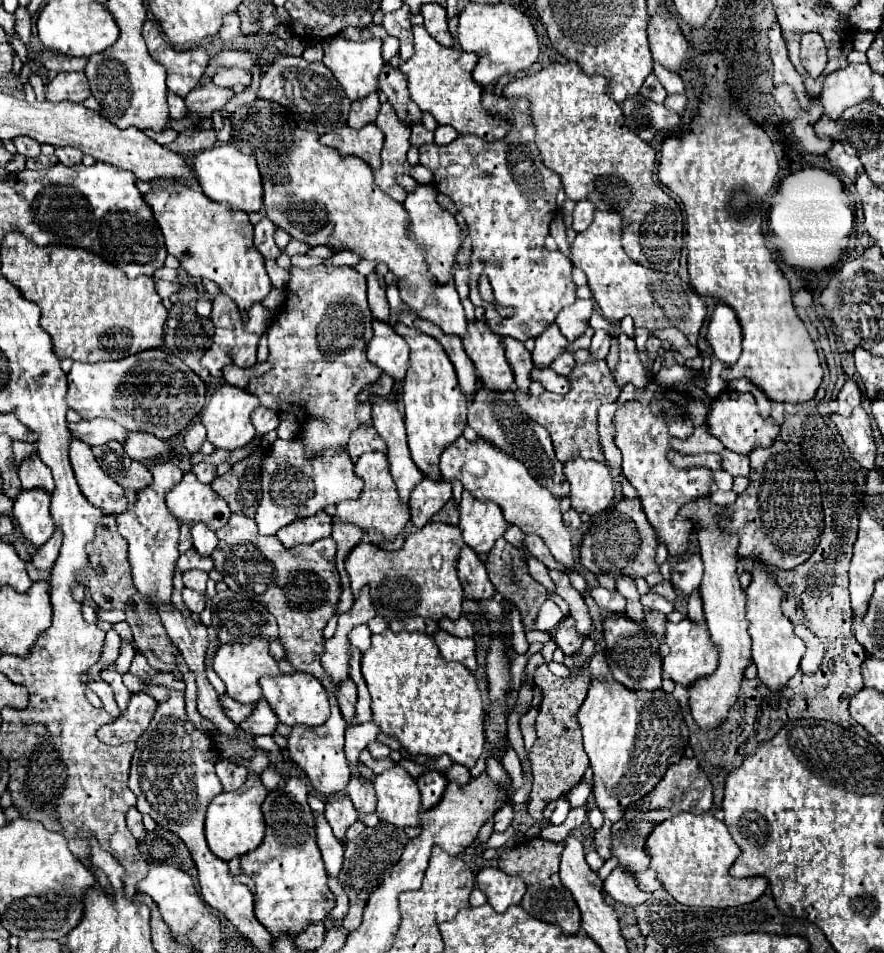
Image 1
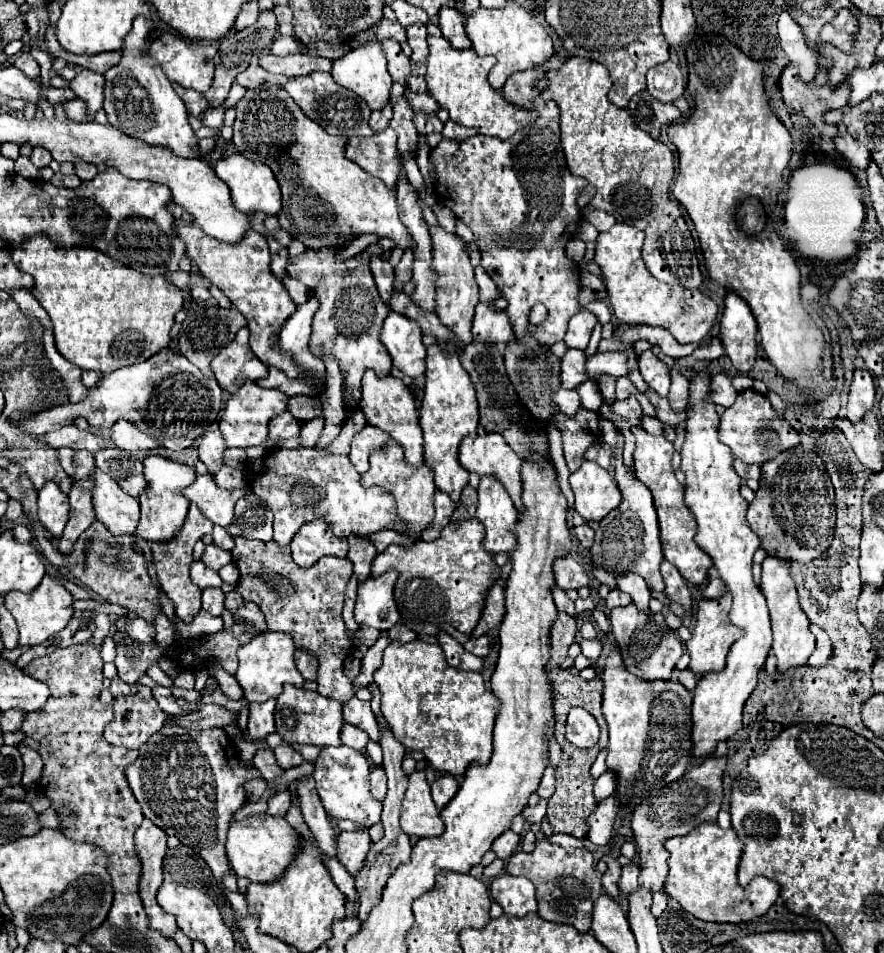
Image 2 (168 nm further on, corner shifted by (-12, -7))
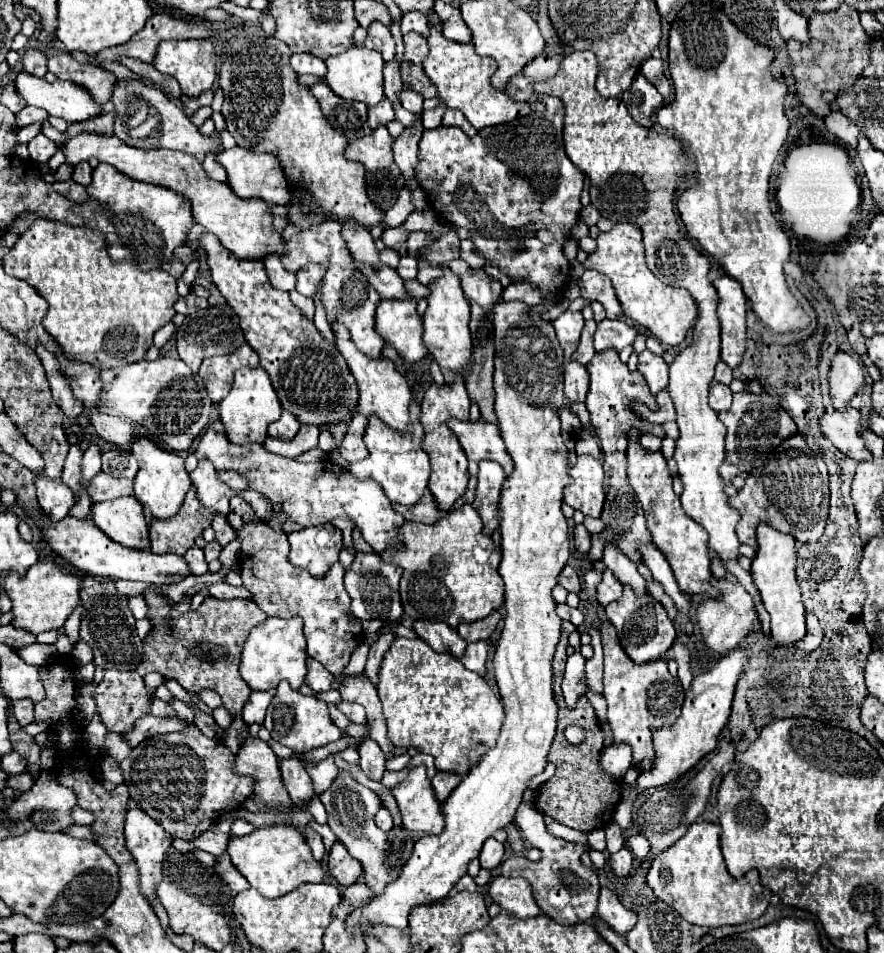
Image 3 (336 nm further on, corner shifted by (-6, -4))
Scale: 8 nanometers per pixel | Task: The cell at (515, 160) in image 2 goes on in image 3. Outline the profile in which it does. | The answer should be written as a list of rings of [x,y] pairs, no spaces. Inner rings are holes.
[[[545,98],[545,112],[531,112],[513,122],[489,126],[479,130],[473,138],[469,138],[457,126],[439,126],[433,130],[425,130],[419,140],[419,164],[415,166],[415,178],[419,186],[425,190],[433,210],[451,222],[453,226],[463,226],[473,232],[471,242],[475,250],[489,260],[489,264],[497,266],[505,272],[513,282],[527,280],[541,288],[547,296],[545,306],[535,306],[533,312],[541,314],[541,310],[555,306],[557,296],[561,296],[561,288],[569,280],[569,262],[563,256],[563,244],[575,226],[581,212],[581,190],[583,190],[583,172],[569,160],[563,146],[563,116],[565,106],[559,98]],[[545,228],[555,236],[551,246],[539,242],[537,232]]]

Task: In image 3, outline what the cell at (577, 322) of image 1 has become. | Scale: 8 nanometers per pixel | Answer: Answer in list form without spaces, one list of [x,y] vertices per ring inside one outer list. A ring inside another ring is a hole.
[[[563,312],[557,320],[553,320],[553,328],[557,332],[557,338],[561,344],[569,344],[569,342],[579,342],[581,336],[581,328],[583,328],[585,320],[581,312]]]

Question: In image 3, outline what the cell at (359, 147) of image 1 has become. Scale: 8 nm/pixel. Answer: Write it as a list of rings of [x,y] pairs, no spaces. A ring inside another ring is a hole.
[[[385,126],[377,128],[373,134],[365,136],[365,138],[359,138],[359,140],[351,140],[347,144],[347,150],[345,150],[345,158],[347,160],[353,160],[353,162],[361,162],[365,166],[365,184],[367,184],[367,194],[369,194],[369,200],[381,208],[383,212],[387,212],[395,202],[397,202],[397,196],[401,192],[401,188],[405,186],[405,178],[401,176],[401,170],[397,168],[395,160],[393,160],[393,152],[391,152],[391,146],[393,146],[395,138],[387,132]]]

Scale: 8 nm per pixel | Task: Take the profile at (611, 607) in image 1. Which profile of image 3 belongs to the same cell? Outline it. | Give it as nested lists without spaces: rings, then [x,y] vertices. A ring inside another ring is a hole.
[[[605,570],[605,572],[603,572],[603,580],[601,580],[601,584],[597,586],[597,602],[599,602],[601,606],[607,606],[607,604],[615,602],[617,598],[621,598],[621,590],[623,590],[623,586],[615,580],[613,572]]]

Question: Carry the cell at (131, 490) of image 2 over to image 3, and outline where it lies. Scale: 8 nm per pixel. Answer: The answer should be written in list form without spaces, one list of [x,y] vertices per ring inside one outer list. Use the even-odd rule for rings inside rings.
[[[99,472],[87,484],[87,494],[89,494],[93,504],[113,500],[113,498],[119,498],[119,496],[131,496],[133,494],[133,480],[113,478],[113,476],[107,476],[105,472]]]

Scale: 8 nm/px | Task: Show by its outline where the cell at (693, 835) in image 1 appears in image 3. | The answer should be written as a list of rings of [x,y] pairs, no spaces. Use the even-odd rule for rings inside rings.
[[[697,820],[687,828],[685,836],[651,862],[647,884],[653,894],[667,906],[675,908],[689,924],[709,928],[745,924],[749,920],[757,920],[769,906],[771,892],[761,886],[757,870],[750,870],[739,880],[727,872],[719,848],[719,836],[719,824]]]

